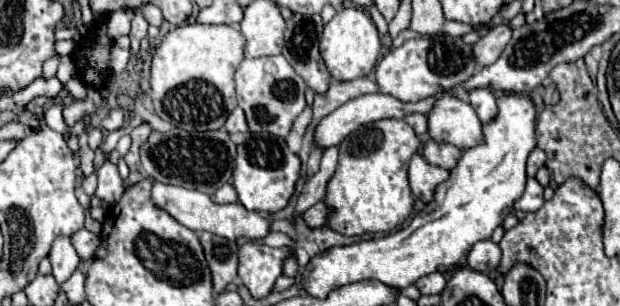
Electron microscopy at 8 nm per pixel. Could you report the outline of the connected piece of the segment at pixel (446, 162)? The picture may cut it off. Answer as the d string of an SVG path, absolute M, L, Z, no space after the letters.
M433 139L427 141L421 149L421 155L431 163L431 165L439 165L443 169L451 169L455 167L461 151L455 145L449 143L435 143Z

